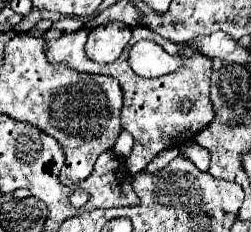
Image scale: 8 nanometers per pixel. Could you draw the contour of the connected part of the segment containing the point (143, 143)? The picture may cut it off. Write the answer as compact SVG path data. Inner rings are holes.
M133 24L133 36L129 40L129 44L125 46L123 54L111 62L111 64L97 64L93 60L87 58L85 50L83 50L83 30L79 32L73 32L73 34L67 34L59 40L51 40L47 42L47 58L51 62L63 62L67 66L71 66L73 70L77 72L89 72L89 74L105 74L105 76L113 76L119 80L121 90L125 94L125 104L123 104L123 110L121 110L121 126L123 130L127 130L135 144L133 144L133 152L129 156L129 160L125 162L127 164L127 170L131 174L139 174L143 172L143 168L165 148L171 148L171 146L181 146L189 140L195 138L195 134L199 130L203 130L203 126L209 126L211 120L215 118L215 110L213 110L213 104L209 100L209 76L211 76L211 60L205 58L205 56L199 56L197 52L191 52L191 49L187 46L175 44L161 38L159 34L139 26L139 24ZM141 38L147 38L147 40L153 40L157 42L165 52L169 54L175 54L175 52L183 52L187 56L187 62L181 70L177 70L175 74L167 74L167 76L161 76L161 78L141 78L137 76L131 66L129 66L129 48L141 40ZM183 98L189 98L193 102L193 108L189 112L179 112L179 102Z

